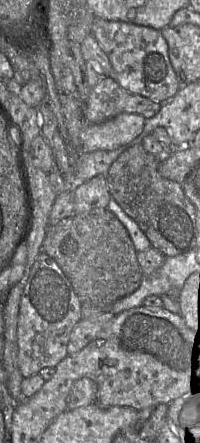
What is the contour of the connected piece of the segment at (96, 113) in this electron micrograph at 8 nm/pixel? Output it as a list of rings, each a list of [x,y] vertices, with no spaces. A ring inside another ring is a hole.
[[[105,77],[92,87],[84,107],[87,124],[99,124],[122,113],[133,113],[149,119],[161,104],[122,88],[114,79]]]

